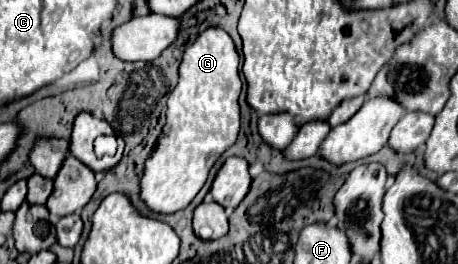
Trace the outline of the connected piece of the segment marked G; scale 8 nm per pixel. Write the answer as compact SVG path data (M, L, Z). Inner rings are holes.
M209 26L187 46L179 64L179 82L167 98L167 122L149 160L145 160L139 182L139 198L157 214L183 210L207 180L217 158L235 144L239 134L239 54L231 36Z

